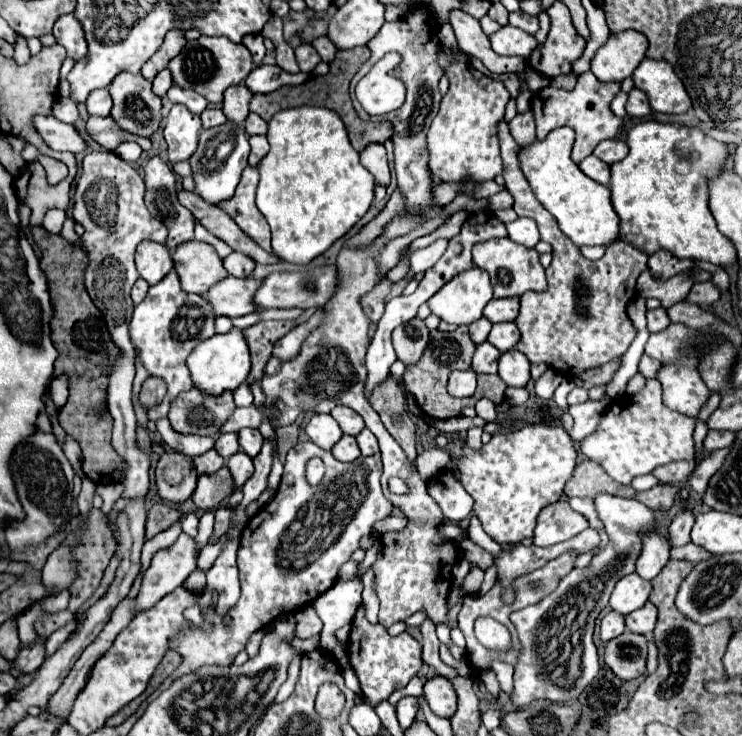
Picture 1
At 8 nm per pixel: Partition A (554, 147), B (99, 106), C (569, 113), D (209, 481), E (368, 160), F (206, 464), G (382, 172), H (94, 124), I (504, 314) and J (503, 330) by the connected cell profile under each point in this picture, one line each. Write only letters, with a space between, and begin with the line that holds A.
A
B
C
D
E G
F
H
I
J

